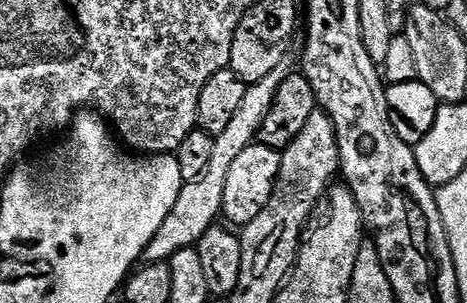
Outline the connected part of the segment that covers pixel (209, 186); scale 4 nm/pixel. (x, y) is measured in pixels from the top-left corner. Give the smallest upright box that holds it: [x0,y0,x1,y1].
[143,68,287,262]

